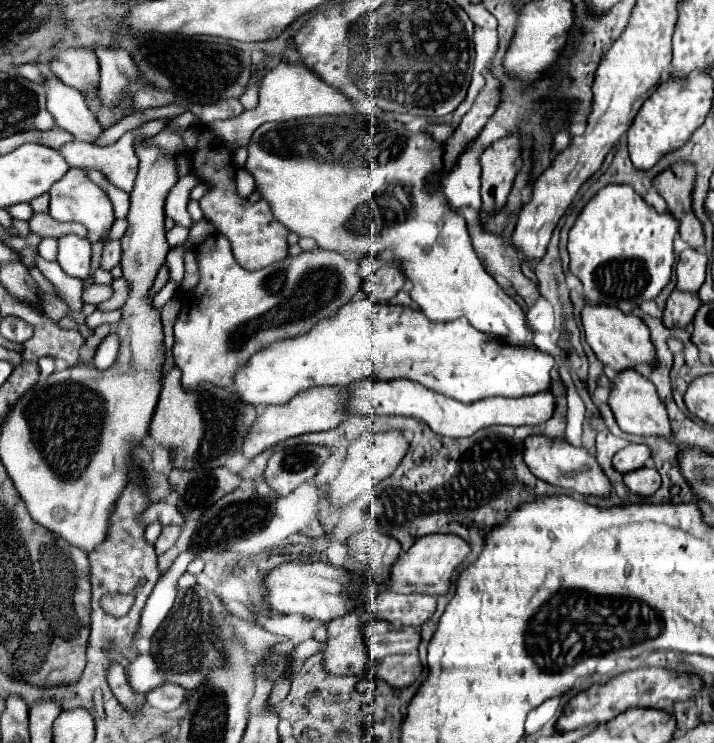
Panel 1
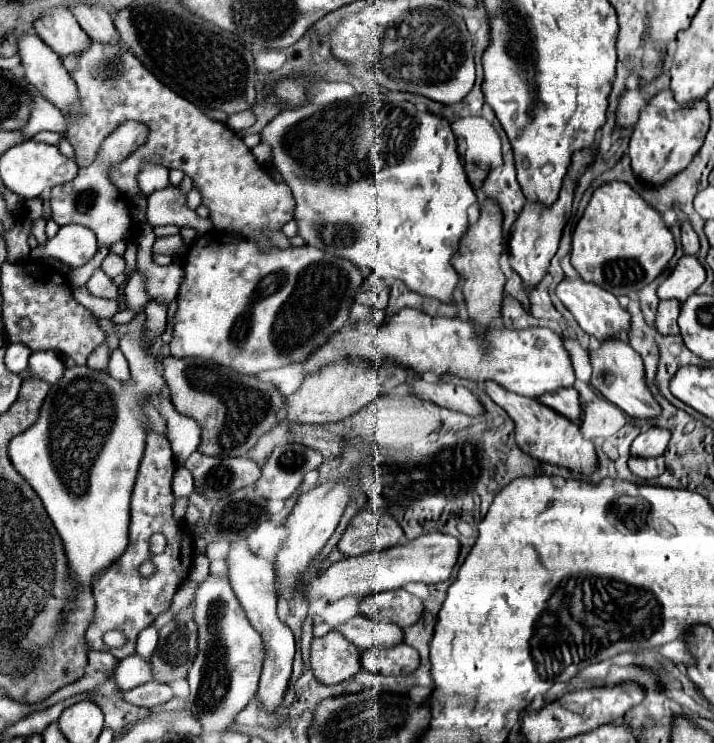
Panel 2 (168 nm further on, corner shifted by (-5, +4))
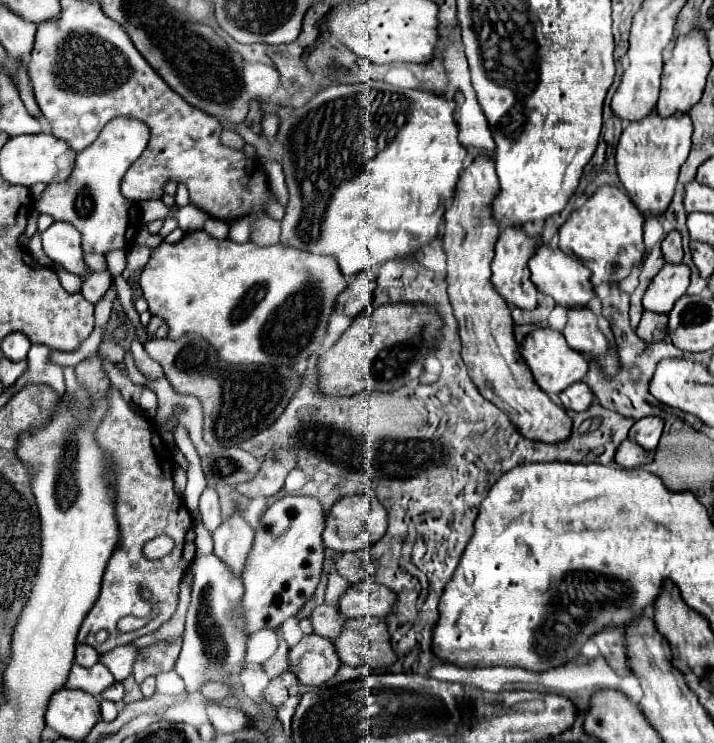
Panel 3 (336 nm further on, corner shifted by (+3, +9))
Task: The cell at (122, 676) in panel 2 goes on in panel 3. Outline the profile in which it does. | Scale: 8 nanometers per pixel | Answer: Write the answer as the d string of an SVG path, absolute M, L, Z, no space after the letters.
M74 663L64 687L66 687L66 689L82 689L82 691L88 691L88 693L92 693L94 697L98 697L98 695L100 695L104 689L108 689L112 683L116 683L116 679L114 679L114 675L110 673L110 669L104 667L102 663L96 663L92 669Z

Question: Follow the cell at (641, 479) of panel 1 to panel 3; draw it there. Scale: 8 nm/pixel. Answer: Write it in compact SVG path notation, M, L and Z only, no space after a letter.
M626 439L620 443L620 447L616 449L616 463L620 467L626 467L626 469L632 469L632 467L640 467L644 463L648 463L652 459L652 453L642 449L638 443Z

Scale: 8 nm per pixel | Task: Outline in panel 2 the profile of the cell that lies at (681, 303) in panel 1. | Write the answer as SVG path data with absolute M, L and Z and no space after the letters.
M662 300L658 306L658 316L656 316L656 326L660 334L678 334L678 316L680 316L682 302L680 300Z

